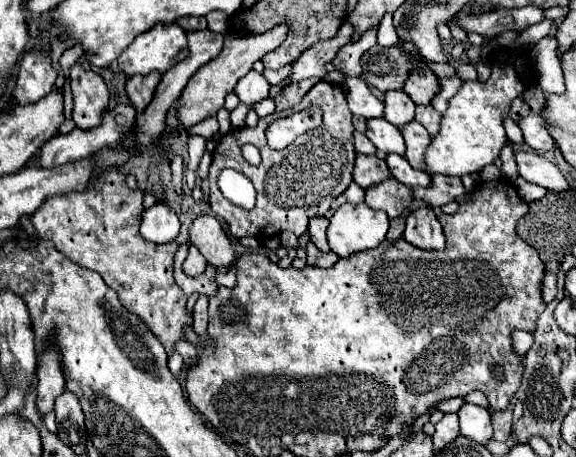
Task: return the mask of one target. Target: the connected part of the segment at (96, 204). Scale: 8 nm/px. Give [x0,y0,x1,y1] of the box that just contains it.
[29,169,191,353]

